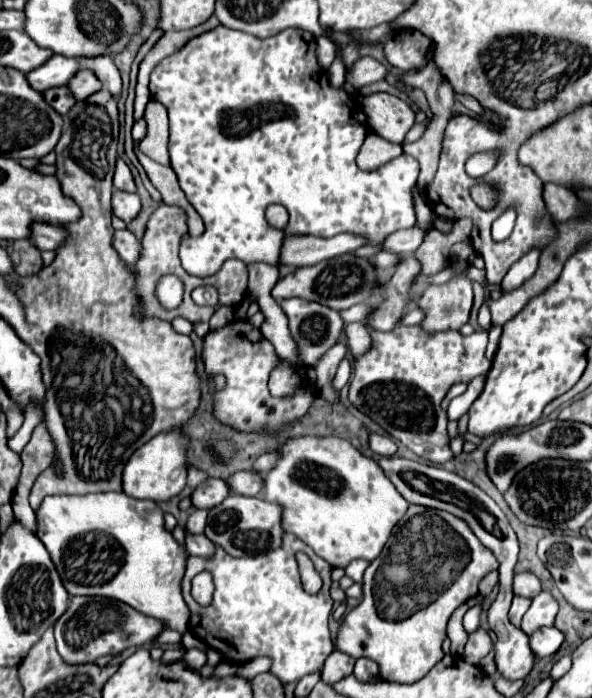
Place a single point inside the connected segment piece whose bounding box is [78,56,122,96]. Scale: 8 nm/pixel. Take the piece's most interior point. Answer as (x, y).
(107, 73)

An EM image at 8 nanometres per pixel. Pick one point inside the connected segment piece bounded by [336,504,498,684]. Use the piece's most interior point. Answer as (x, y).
(434, 564)

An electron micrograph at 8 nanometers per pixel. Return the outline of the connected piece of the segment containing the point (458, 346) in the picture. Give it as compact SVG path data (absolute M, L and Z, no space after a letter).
M396 326L390 332L370 334L370 352L354 362L350 402L416 456L436 464L448 462L452 458L446 432L448 418L440 402L452 384L468 384L478 374L490 370L490 362L484 356L488 334L474 332L472 336L462 336L458 332L438 332L428 336L420 326Z

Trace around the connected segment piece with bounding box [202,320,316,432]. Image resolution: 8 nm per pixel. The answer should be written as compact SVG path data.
M234 320L234 324L226 324L224 328L210 332L204 338L202 358L206 366L206 376L212 376L216 372L226 376L226 388L214 394L214 416L226 426L234 426L238 430L248 430L248 432L268 426L270 432L274 432L280 426L300 420L304 414L308 414L316 398L314 392L306 386L300 386L296 394L290 398L270 396L268 376L276 366L278 356L272 344L248 320Z

